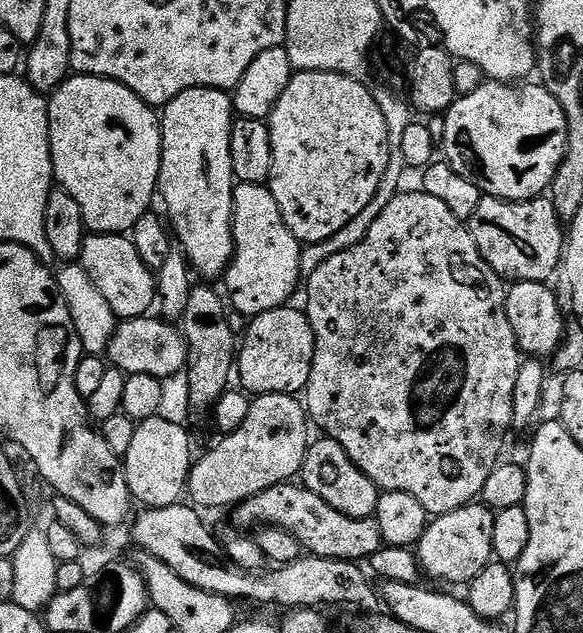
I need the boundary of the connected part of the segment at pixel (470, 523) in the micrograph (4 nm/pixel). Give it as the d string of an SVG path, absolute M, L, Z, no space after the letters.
M481 502L466 504L460 510L433 517L416 545L418 567L434 580L469 586L476 574L480 574L480 570L494 560L493 526L494 512Z

